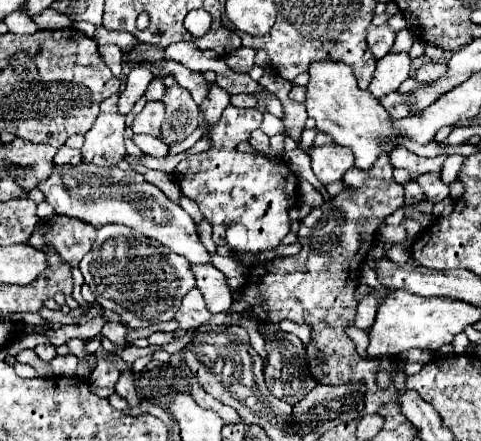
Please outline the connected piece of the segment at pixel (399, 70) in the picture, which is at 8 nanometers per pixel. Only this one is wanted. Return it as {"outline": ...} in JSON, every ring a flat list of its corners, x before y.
{"outline":[[388,53,386,57,382,57,378,61,368,91,378,101,382,101,382,97,394,93,400,87,400,83,404,83,408,79,410,63,412,61,410,61,408,53]]}

